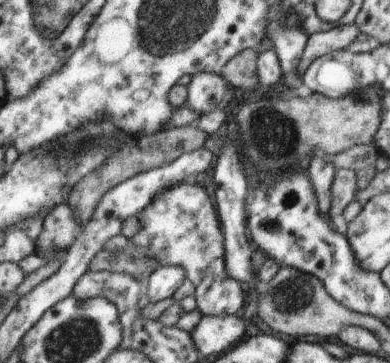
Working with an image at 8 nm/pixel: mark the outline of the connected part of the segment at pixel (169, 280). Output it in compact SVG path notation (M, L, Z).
M165 265L153 272L145 291L148 303L157 304L165 298L169 298L181 288L183 280L187 278L184 268L177 265Z

